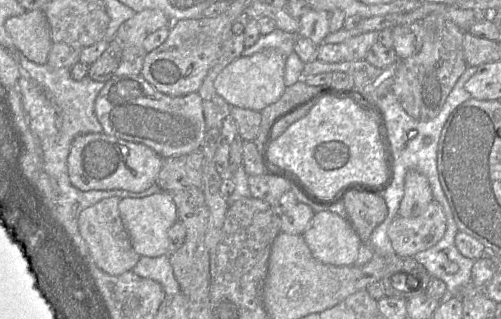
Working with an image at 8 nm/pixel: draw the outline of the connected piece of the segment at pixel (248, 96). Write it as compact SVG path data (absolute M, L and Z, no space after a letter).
M264 50L251 56L241 55L219 73L214 82L215 90L230 106L261 112L278 101L285 91L286 58L275 50Z

